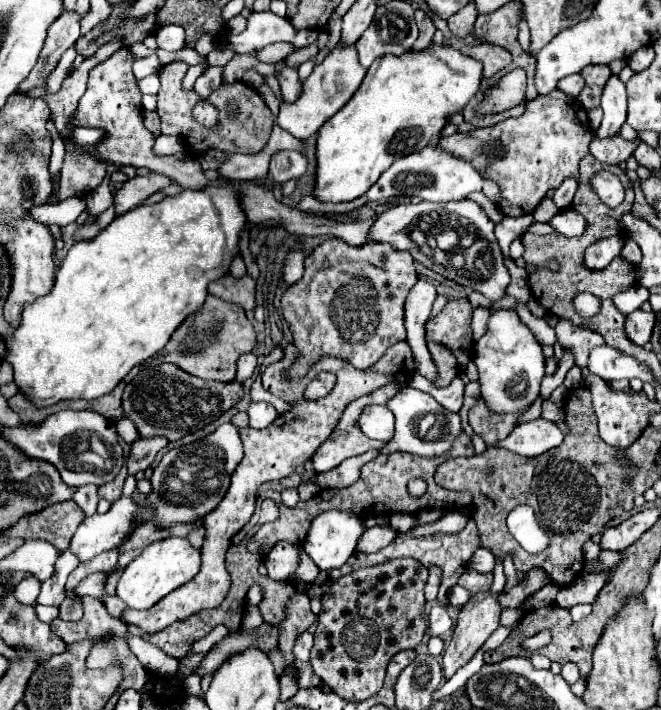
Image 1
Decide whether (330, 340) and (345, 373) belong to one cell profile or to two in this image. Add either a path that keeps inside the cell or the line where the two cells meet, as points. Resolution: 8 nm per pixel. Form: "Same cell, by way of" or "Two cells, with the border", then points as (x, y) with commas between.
Two cells, with the border (290, 383), (300, 383), (314, 364), (327, 357), (341, 358), (358, 368), (358, 370), (366, 370), (366, 368), (371, 368), (376, 364), (393, 346)

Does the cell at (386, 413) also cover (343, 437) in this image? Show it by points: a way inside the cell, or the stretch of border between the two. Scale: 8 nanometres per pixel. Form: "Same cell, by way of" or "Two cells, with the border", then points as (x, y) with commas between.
Two cells, with the border (385, 405), (365, 407), (358, 420), (359, 427), (368, 438), (380, 441), (385, 445)

